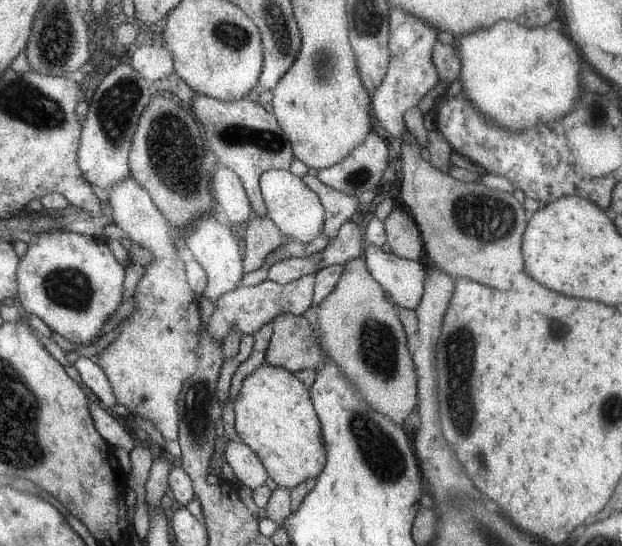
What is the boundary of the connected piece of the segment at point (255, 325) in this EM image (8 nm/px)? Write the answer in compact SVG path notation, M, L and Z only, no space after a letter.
M314 273L303 275L286 284L278 284L274 281L263 280L255 286L240 285L233 291L219 295L215 299L214 313L211 313L205 331L211 335L211 339L223 343L225 335L233 329L237 329L240 335L251 335L265 323L269 323L278 313L287 312L296 316L301 314L311 305L314 292Z

